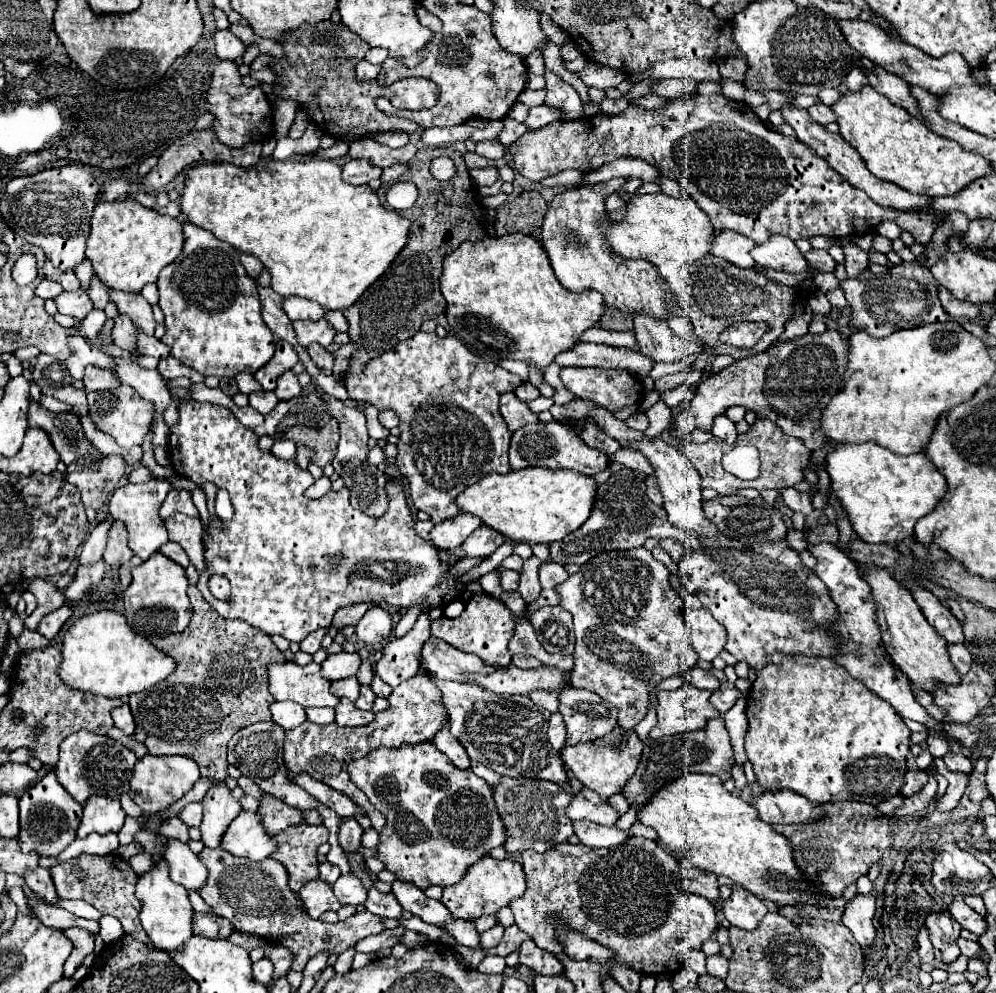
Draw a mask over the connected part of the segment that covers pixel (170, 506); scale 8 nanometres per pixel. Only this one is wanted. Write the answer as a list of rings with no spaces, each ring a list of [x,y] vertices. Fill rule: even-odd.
[[[172,489],[168,492],[164,500],[164,509],[160,509],[160,517],[168,519],[176,511],[190,515],[190,517],[200,517],[200,513],[192,501],[192,495],[185,490]]]

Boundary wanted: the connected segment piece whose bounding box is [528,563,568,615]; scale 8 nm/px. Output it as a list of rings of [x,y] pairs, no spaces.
[[[544,563],[540,567],[540,585],[542,585],[542,593],[540,597],[528,605],[528,615],[532,615],[534,611],[538,611],[540,607],[546,605],[558,605],[558,595],[554,595],[554,587],[562,581],[566,581],[568,573],[564,571],[562,565],[558,563]]]

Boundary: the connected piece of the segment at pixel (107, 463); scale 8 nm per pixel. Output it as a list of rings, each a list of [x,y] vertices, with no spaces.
[[[86,455],[82,463],[72,463],[66,479],[80,489],[84,507],[100,509],[118,487],[120,479],[126,477],[126,463],[118,455],[104,455],[100,461],[100,471],[88,471],[92,459],[94,455]]]

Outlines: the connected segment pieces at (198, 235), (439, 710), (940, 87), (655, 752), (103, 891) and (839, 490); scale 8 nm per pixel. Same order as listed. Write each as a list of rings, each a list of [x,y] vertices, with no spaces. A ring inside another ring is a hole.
[[[184,223],[184,249],[178,259],[174,259],[160,273],[156,285],[160,293],[160,309],[166,317],[166,335],[162,343],[172,347],[172,357],[182,365],[196,369],[204,377],[236,377],[242,371],[258,371],[274,355],[276,343],[272,331],[266,327],[260,315],[260,301],[256,281],[248,277],[246,269],[240,263],[240,253],[228,243],[216,239],[210,231]]]
[[[418,673],[412,679],[398,685],[390,693],[390,707],[386,711],[378,713],[376,719],[370,725],[340,727],[336,723],[314,725],[310,721],[304,721],[300,727],[286,731],[284,765],[286,765],[288,777],[294,777],[298,773],[308,773],[316,781],[326,783],[328,787],[348,795],[356,805],[360,805],[368,813],[368,817],[372,821],[372,827],[380,833],[386,819],[374,805],[370,805],[366,795],[350,783],[350,777],[348,777],[348,771],[346,771],[348,763],[352,759],[366,757],[370,751],[374,751],[378,747],[396,749],[396,747],[402,747],[402,745],[418,745],[418,743],[434,741],[436,733],[444,727],[446,719],[448,719],[448,709],[444,707],[440,689],[426,675]]]
[[[840,19],[836,21],[840,31],[844,33],[848,45],[858,51],[862,57],[870,59],[872,63],[884,67],[888,73],[894,73],[898,77],[902,77],[906,83],[910,85],[918,85],[918,87],[924,87],[932,93],[940,93],[942,91],[948,91],[952,85],[962,85],[962,83],[976,83],[972,77],[970,77],[970,67],[964,63],[962,55],[958,53],[950,53],[950,55],[944,55],[944,57],[930,57],[926,55],[924,51],[918,51],[916,47],[900,41],[898,37],[892,37],[888,35],[886,29],[874,25],[874,23],[866,23],[862,19]]]
[[[722,717],[708,719],[704,729],[648,741],[644,745],[638,771],[626,783],[624,793],[626,793],[628,803],[642,807],[660,787],[668,785],[670,781],[682,777],[686,773],[710,773],[710,775],[718,775],[722,781],[726,781],[728,777],[732,777],[730,775],[732,765],[734,765],[734,753],[732,753],[732,745],[728,739],[728,731],[724,727],[724,719]]]
[[[82,853],[76,859],[70,859],[52,867],[50,873],[52,873],[56,893],[60,899],[84,899],[86,903],[94,905],[102,915],[116,917],[122,923],[124,933],[132,935],[136,941],[144,945],[150,945],[150,939],[138,919],[138,913],[140,913],[138,899],[134,899],[134,887],[136,887],[138,875],[132,871],[128,863],[124,863],[124,873],[122,873],[114,863],[114,855],[98,857],[98,855]]]
[[[876,443],[834,445],[826,453],[826,471],[832,481],[832,495],[840,501],[842,509],[846,511],[854,533],[866,543],[900,543],[912,537],[916,521],[928,515],[930,511],[934,511],[940,499],[946,495],[944,475],[940,475],[938,469],[932,467],[932,463],[926,461],[922,453],[902,457],[902,455],[894,455],[892,451],[878,447]]]

